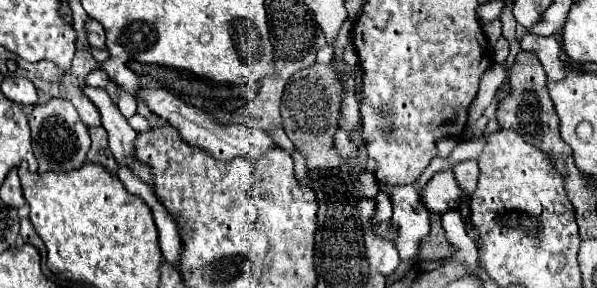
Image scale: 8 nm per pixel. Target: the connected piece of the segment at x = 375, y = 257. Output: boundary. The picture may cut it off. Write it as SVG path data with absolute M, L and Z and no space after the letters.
M365 233L365 249L369 263L379 271L395 271L401 263L399 253L391 241L383 241Z

